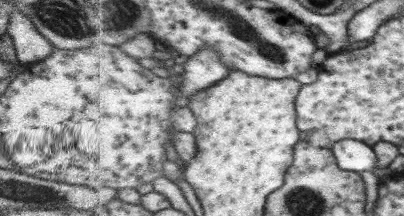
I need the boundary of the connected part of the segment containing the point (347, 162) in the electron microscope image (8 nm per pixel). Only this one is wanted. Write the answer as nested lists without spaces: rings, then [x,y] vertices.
[[[341,140],[333,143],[332,151],[343,170],[353,172],[371,171],[378,164],[378,155],[375,149],[360,140]]]

